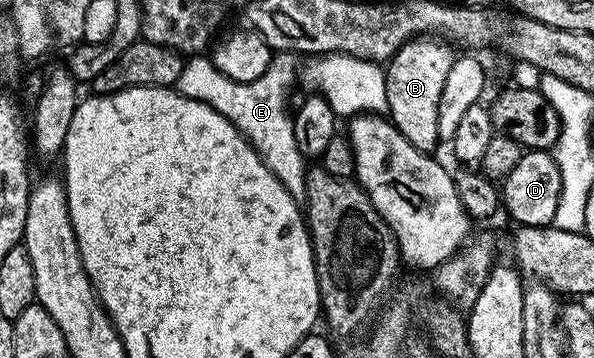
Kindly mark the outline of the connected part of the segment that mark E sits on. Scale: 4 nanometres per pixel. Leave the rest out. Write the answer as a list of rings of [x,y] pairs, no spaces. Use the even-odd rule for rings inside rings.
[[[281,51],[273,54],[262,77],[249,83],[239,83],[218,70],[211,58],[192,57],[185,62],[182,77],[178,77],[175,90],[222,113],[222,117],[233,123],[244,138],[256,148],[266,169],[270,169],[270,173],[274,173],[274,177],[282,181],[286,193],[290,193],[290,197],[294,197],[296,203],[303,204],[306,200],[306,181],[310,167],[302,149],[298,149],[298,141],[294,141],[290,107],[288,111],[288,94],[292,91],[292,82],[298,79],[296,62],[298,59],[293,52]]]

